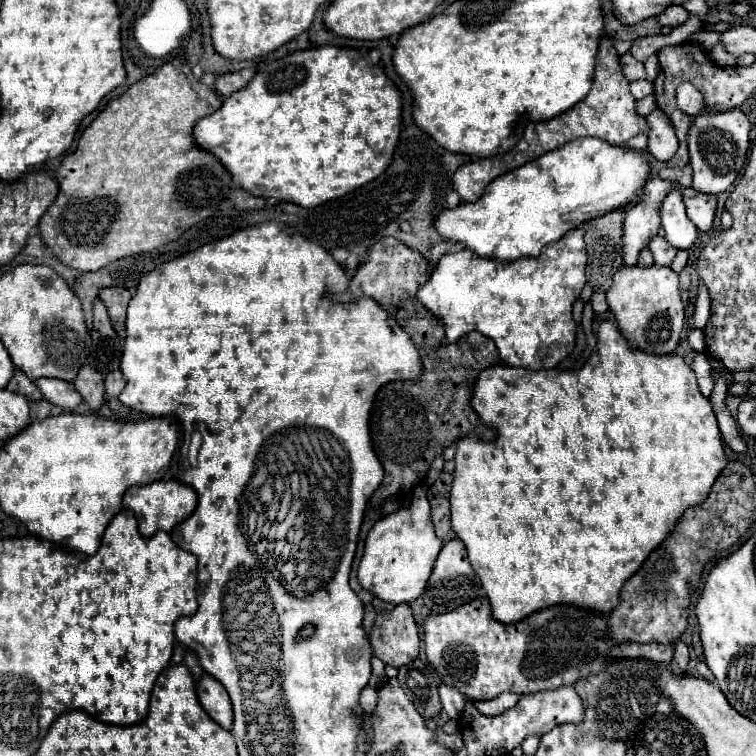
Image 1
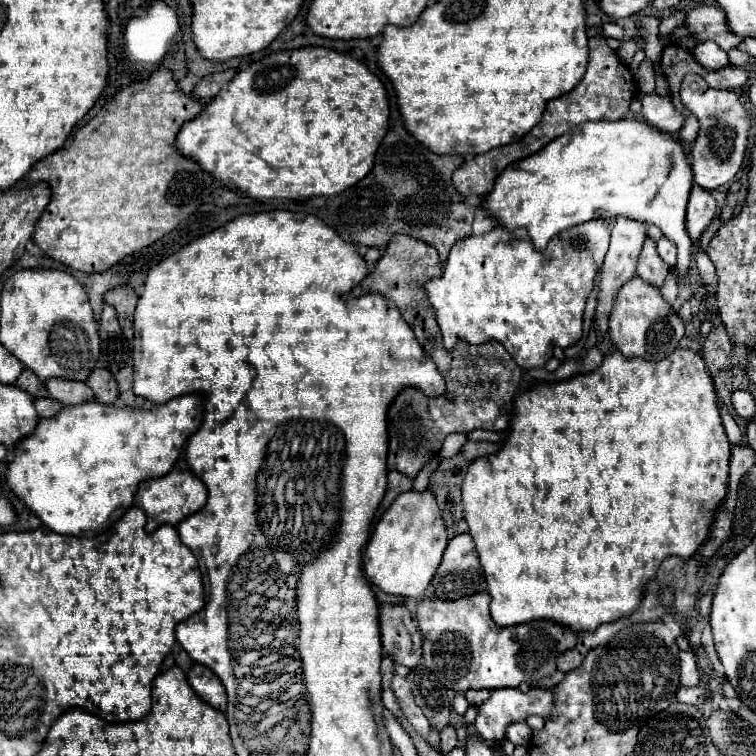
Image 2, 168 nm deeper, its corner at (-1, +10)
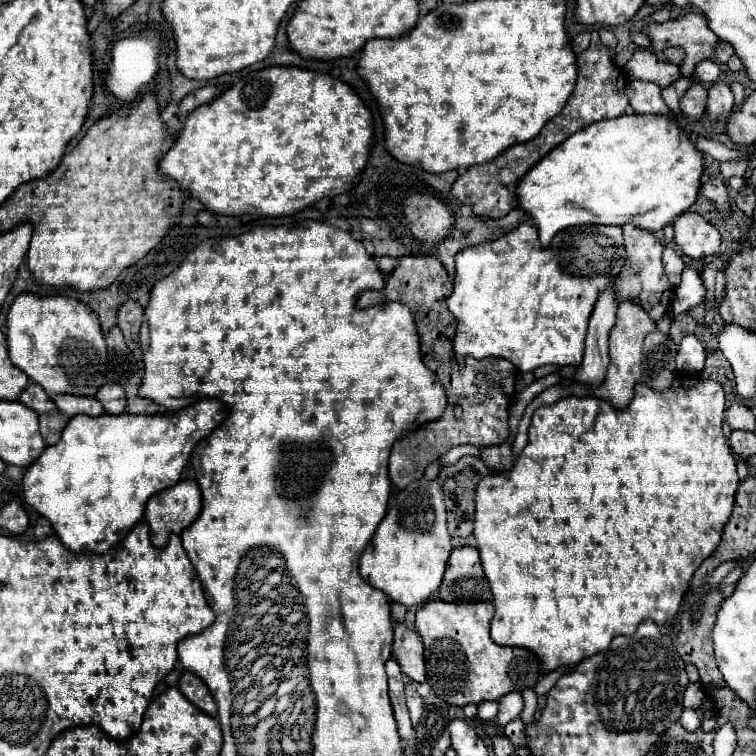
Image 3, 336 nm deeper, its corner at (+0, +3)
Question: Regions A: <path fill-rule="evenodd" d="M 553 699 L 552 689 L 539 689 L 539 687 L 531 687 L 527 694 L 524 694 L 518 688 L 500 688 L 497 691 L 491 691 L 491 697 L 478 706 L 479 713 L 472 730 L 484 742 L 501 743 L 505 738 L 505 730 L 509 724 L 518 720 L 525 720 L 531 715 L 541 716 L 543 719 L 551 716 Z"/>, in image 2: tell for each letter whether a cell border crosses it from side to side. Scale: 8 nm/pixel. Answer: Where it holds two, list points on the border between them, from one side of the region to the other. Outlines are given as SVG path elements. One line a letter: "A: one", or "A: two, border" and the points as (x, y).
A: one

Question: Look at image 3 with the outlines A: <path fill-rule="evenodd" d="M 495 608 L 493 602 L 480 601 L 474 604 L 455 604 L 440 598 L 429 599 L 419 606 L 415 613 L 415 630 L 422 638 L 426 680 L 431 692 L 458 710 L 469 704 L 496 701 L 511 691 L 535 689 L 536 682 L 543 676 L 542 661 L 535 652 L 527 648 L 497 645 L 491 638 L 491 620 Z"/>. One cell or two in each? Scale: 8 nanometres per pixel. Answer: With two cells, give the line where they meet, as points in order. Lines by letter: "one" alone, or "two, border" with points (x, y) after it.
A: one

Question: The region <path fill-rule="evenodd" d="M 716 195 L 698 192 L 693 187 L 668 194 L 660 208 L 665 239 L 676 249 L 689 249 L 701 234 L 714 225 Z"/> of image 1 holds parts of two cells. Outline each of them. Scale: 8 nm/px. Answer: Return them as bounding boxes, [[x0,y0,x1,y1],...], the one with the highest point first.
[[680,187,716,235],[660,190,701,250]]

